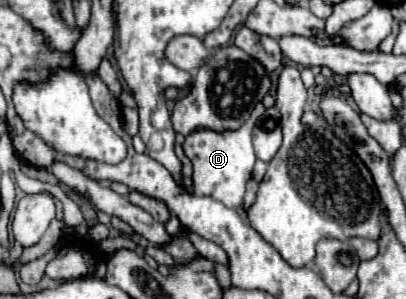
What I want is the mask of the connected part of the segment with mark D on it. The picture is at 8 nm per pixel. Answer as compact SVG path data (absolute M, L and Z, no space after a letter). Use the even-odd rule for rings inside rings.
M260 103L256 107L252 119L248 119L240 129L234 129L234 131L206 131L206 129L202 129L202 131L192 131L186 137L182 147L194 165L194 175L192 175L194 185L190 189L194 195L212 197L232 209L236 209L242 203L244 187L246 187L248 179L252 177L252 169L256 163L256 155L252 149L252 127L262 111L264 111L264 107Z

